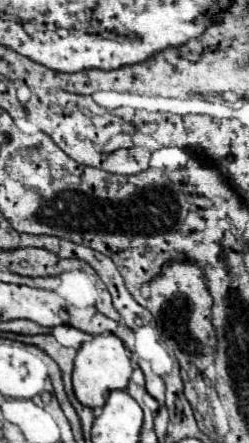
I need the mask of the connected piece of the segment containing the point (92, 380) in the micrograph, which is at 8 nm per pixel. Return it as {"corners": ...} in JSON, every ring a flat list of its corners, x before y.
{"corners":[[101,333,95,335,91,341,83,343,77,351,75,357,75,369,73,369,73,391,75,397,85,405,85,407,103,407,109,393,113,389,125,389,129,379,131,379,133,367,127,355,127,349,119,337,113,333]]}

